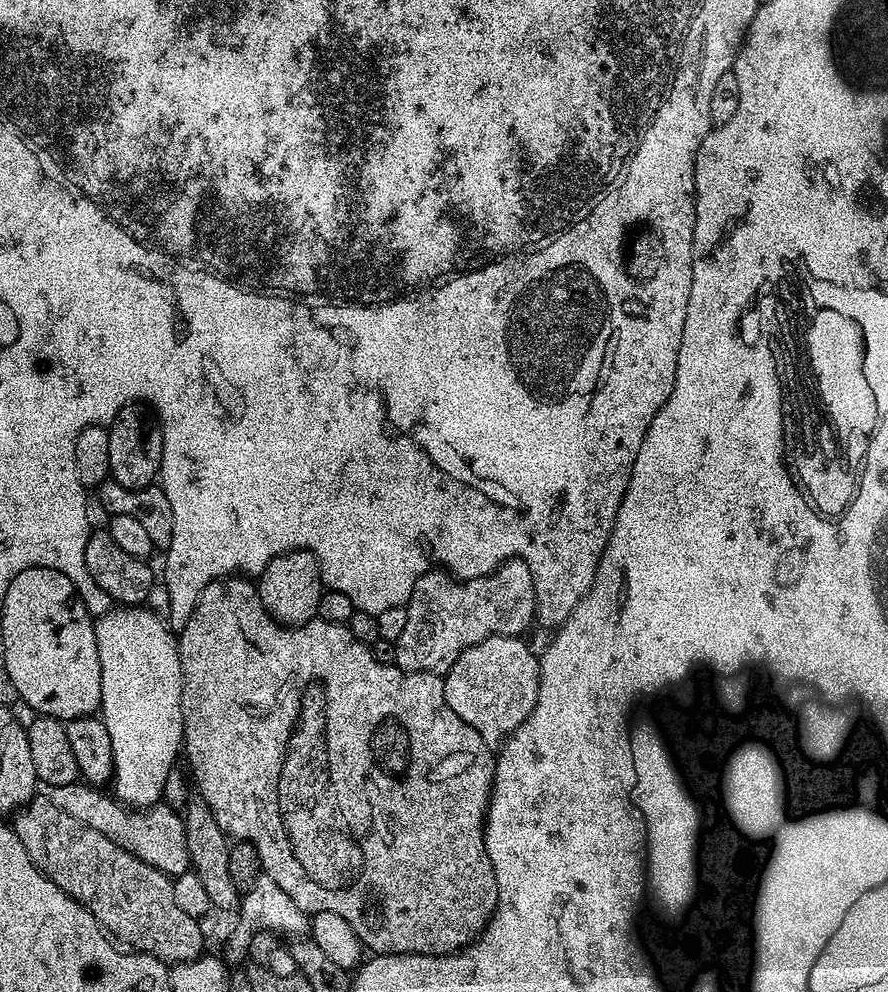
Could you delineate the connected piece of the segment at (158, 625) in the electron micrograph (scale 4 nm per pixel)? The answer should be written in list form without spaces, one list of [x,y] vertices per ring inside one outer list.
[[[120,606],[117,612],[108,612],[95,621],[96,645],[102,670],[102,698],[99,715],[110,734],[114,754],[114,796],[125,806],[136,810],[151,808],[161,803],[167,774],[178,764],[184,742],[184,715],[182,714],[182,662],[177,637],[161,617],[144,606]]]

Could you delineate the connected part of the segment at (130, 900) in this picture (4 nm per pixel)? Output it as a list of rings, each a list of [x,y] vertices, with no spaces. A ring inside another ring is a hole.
[[[40,795],[33,796],[29,804],[19,809],[16,818],[16,837],[18,842],[22,842],[22,846],[26,846],[26,854],[30,854],[34,866],[38,866],[41,874],[50,878],[54,886],[58,886],[70,898],[78,901],[99,922],[109,937],[115,938],[129,949],[163,960],[169,966],[187,960],[197,960],[205,951],[204,932],[200,929],[201,921],[190,918],[190,914],[185,914],[174,903],[172,880],[164,873],[128,853],[122,846],[116,845],[97,830],[78,822],[66,814],[65,810],[60,810],[53,802]]]

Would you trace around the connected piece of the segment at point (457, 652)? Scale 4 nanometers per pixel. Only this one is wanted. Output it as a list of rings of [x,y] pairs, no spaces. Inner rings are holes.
[[[507,560],[488,576],[473,580],[458,580],[444,570],[423,572],[410,594],[407,605],[406,626],[402,638],[395,640],[395,665],[404,672],[435,672],[443,674],[458,662],[458,658],[470,646],[491,636],[519,636],[537,619],[536,591],[534,578],[524,560]]]

